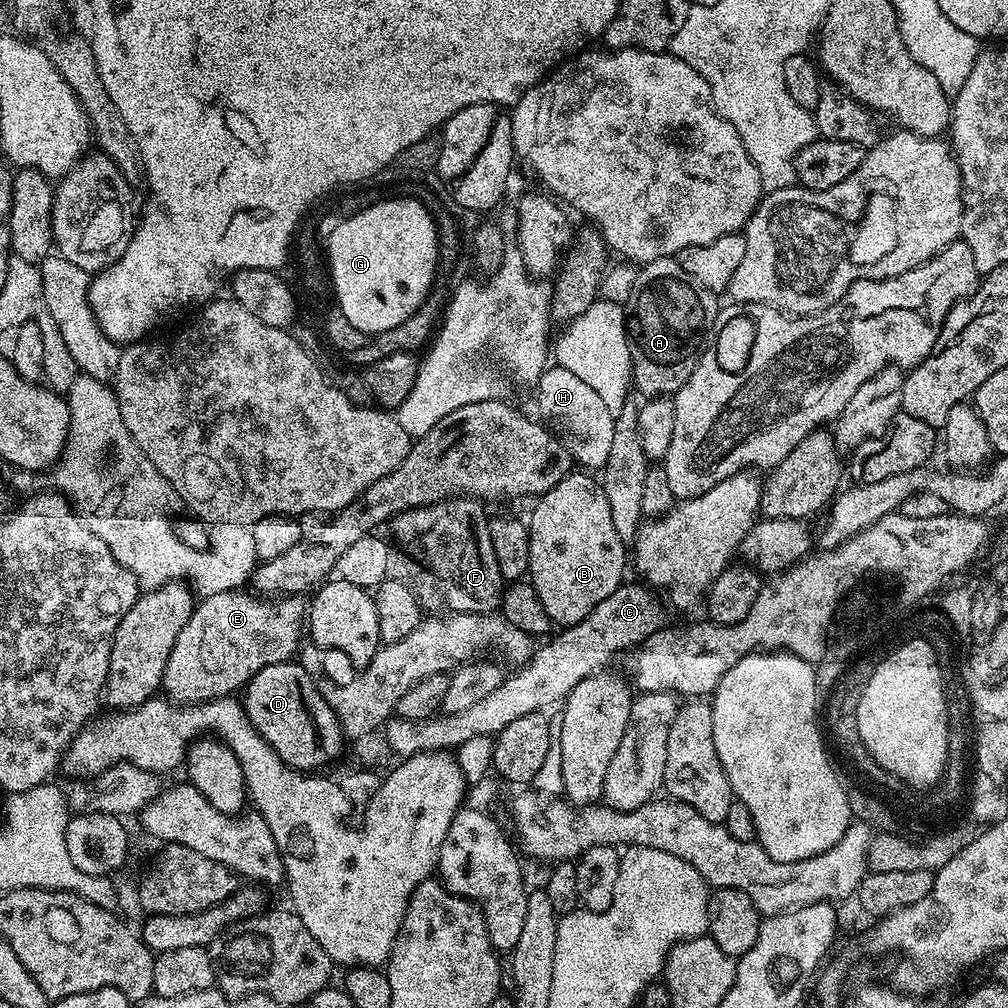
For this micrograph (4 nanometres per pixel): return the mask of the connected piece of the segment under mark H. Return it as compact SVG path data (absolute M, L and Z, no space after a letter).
M554 364L547 367L536 381L536 402L539 415L553 428L573 461L585 469L603 469L610 456L614 439L615 417L610 414L603 399L589 385L565 367Z

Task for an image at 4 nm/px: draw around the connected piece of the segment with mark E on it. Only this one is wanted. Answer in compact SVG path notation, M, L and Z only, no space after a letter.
M248 590L203 597L193 607L186 626L182 626L182 634L178 634L174 650L170 650L162 685L167 699L179 705L207 704L209 700L220 700L223 696L239 693L252 681L254 674L258 674L258 670L291 661L302 644L300 631L303 633L306 628L306 604L302 601L294 596L265 598Z

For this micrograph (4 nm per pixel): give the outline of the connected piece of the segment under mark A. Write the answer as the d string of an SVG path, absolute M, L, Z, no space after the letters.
M663 256L657 260L651 260L637 271L636 281L634 282L632 293L626 305L626 327L628 330L628 349L632 355L632 383L635 391L638 390L641 392L641 397L651 398L653 396L666 396L672 398L675 397L678 389L687 382L692 371L696 369L698 353L705 343L712 323L716 320L716 313L718 311L718 303L716 304L716 300L718 300L717 293L706 290L702 286L698 286L698 282L694 282L694 278L690 278L690 274L686 274L686 270L682 270L679 259Z

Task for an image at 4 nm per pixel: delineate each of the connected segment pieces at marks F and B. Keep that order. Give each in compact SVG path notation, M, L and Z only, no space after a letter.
M456 498L451 502L429 504L427 508L415 508L409 512L399 512L391 521L390 529L400 544L405 544L414 555L420 556L425 569L436 577L443 603L452 607L453 613L479 612L492 614L501 607L506 581L498 570L494 558L494 546L490 542L490 530L486 520L480 517L481 501L475 498Z
M573 471L566 478L562 478L562 482L558 482L558 486L554 486L543 496L535 501L536 509L532 512L532 520L527 521L528 533L530 534L530 583L532 588L538 594L538 598L542 602L542 606L546 606L546 614L552 619L553 625L567 626L582 622L582 618L586 618L586 614L590 614L590 610L594 610L594 606L598 606L598 602L602 602L602 598L610 598L610 594L614 594L614 590L620 587L624 576L624 548L626 541L618 534L618 530L614 530L614 521L610 518L610 502L606 502L606 494L603 487L599 483L596 484L583 471Z

